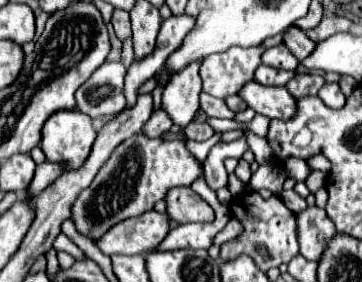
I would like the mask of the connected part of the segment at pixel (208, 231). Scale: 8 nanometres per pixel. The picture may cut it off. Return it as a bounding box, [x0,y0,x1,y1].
[156,176,230,252]

